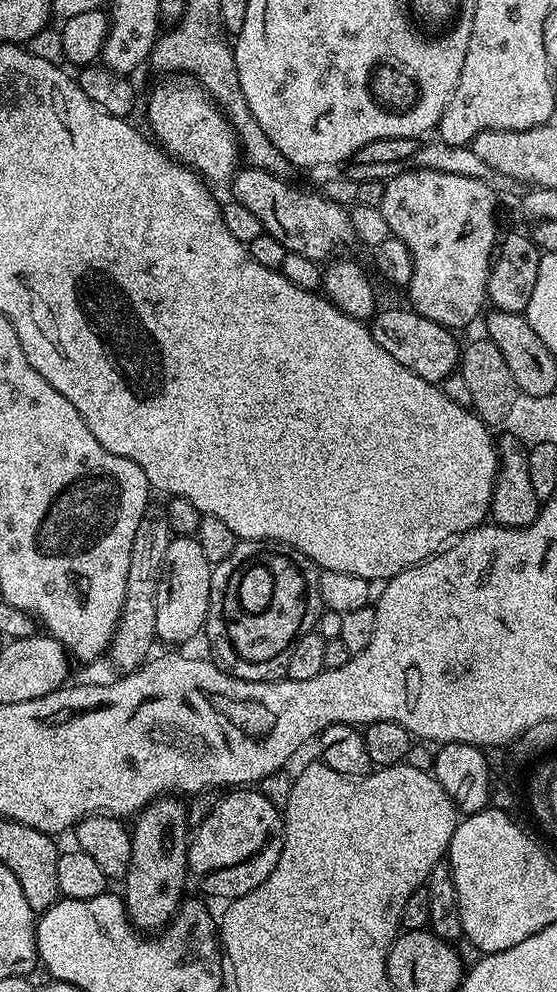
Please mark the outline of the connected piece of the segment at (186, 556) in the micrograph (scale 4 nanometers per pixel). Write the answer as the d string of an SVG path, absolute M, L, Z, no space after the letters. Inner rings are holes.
M178 536L172 539L166 548L166 558L162 569L160 589L156 591L156 635L162 641L172 644L168 646L183 646L190 639L201 635L205 622L208 620L210 606L210 578L214 565L202 554L202 546L191 536Z

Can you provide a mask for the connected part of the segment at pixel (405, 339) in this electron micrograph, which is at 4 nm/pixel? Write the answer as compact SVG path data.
M381 307L376 315L371 317L370 327L374 342L391 354L397 362L402 362L406 370L418 374L431 384L440 384L448 376L457 371L460 363L461 345L456 345L453 329L444 328L438 322L430 322L422 314L412 311L411 307L384 308Z

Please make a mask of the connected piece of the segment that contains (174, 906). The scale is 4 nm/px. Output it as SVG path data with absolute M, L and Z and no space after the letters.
M169 794L147 804L131 825L132 853L130 870L122 881L122 899L128 910L133 928L144 934L152 934L168 927L173 916L180 911L185 899L184 883L189 883L188 846L190 829L188 809L183 799Z

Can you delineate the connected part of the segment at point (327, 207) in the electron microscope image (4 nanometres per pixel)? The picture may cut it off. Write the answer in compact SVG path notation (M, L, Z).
M244 166L230 181L230 196L231 199L242 202L246 210L251 210L258 222L262 222L265 233L278 238L287 252L324 262L335 257L339 248L353 243L352 217L345 205L328 199L319 191L316 193L308 188L295 188L288 182L283 176L276 176L261 168Z

